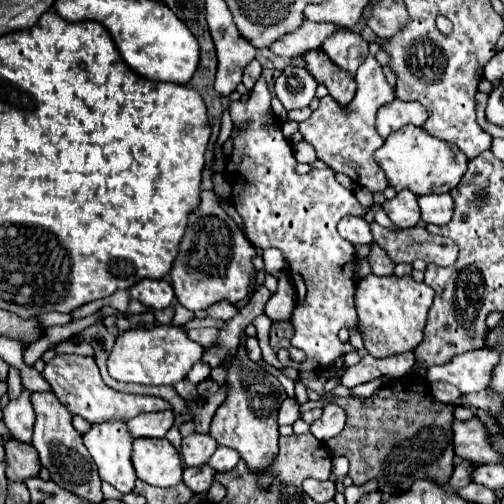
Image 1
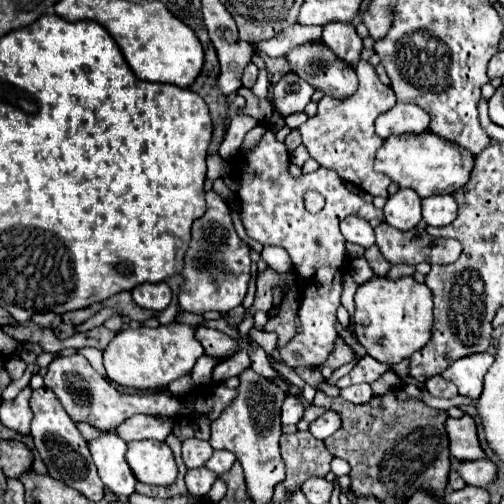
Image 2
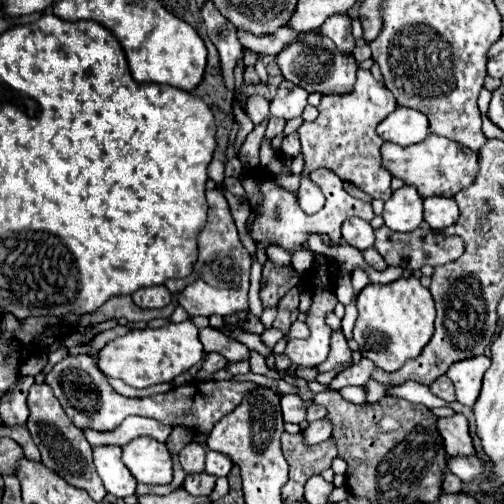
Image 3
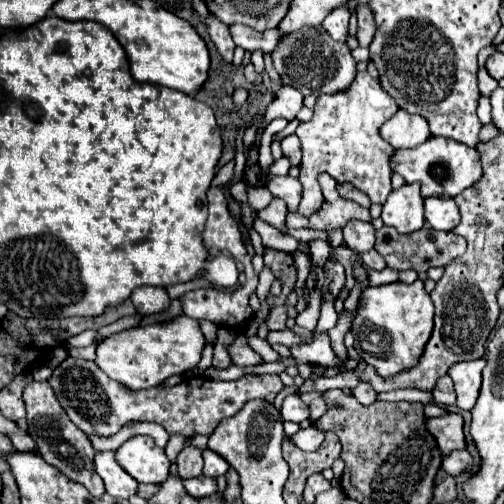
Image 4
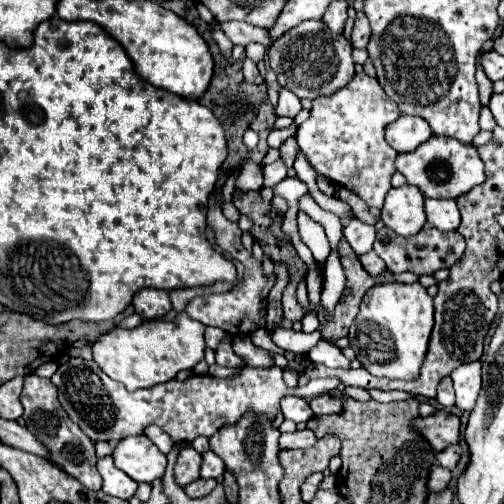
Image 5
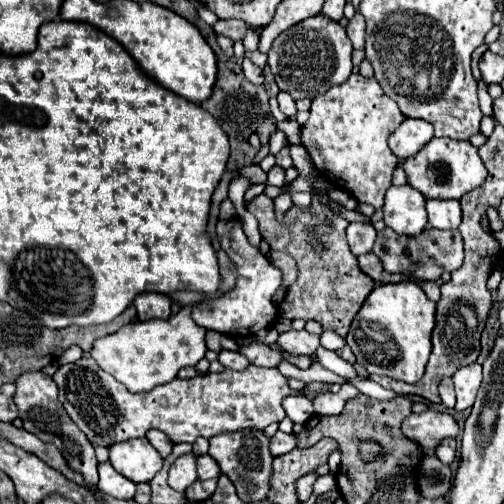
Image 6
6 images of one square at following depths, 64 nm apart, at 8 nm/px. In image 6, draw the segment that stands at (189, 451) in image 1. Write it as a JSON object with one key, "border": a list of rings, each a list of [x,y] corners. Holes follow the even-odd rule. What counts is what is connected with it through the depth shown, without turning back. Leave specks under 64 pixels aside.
{"border":[[[184,454],[180,456],[168,470],[168,486],[184,492],[190,484],[196,480],[196,456],[194,454]]]}

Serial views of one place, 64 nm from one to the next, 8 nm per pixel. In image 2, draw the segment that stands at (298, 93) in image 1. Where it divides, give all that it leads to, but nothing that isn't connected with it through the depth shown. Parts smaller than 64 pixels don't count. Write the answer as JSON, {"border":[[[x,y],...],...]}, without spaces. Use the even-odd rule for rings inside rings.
{"border":[[[292,72],[284,74],[280,82],[274,86],[274,106],[276,112],[282,116],[290,116],[302,112],[304,106],[310,102],[314,88],[306,84],[302,78],[294,76]]]}

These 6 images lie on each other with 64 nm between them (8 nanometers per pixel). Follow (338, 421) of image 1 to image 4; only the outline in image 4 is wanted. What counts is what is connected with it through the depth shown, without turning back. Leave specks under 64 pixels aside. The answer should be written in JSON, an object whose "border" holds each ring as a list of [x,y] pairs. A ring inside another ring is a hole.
{"border":[[[314,426],[298,430],[294,436],[290,436],[292,444],[296,444],[300,450],[308,450],[308,452],[316,450],[322,444],[322,440],[324,440],[324,432]]]}

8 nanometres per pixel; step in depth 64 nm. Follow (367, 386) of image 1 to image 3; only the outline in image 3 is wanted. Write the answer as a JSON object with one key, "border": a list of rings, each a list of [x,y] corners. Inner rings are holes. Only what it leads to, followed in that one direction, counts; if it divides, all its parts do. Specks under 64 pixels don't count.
{"border":[[[347,386],[342,388],[339,393],[345,400],[355,404],[364,404],[366,400],[366,393],[363,387]]]}

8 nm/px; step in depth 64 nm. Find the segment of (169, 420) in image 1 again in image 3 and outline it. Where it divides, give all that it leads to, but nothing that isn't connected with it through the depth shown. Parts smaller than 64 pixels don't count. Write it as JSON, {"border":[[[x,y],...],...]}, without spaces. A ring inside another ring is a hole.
{"border":[[[128,416],[116,430],[112,432],[94,432],[94,430],[84,430],[88,442],[92,446],[104,446],[104,444],[128,444],[130,440],[138,436],[150,436],[158,442],[166,442],[168,434],[172,432],[170,426],[164,426],[152,418],[142,418],[142,416]]]}

